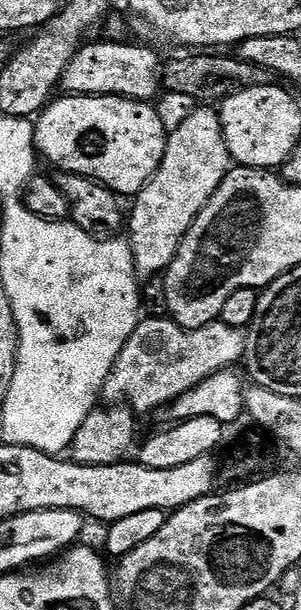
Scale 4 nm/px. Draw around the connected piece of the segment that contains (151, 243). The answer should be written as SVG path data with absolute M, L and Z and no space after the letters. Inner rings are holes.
M198 106L178 126L178 130L168 133L168 145L158 170L148 180L148 185L136 193L134 197L136 205L133 206L132 212L130 208L126 216L126 239L128 247L132 249L132 263L141 277L156 275L159 277L168 271L170 262L174 262L178 254L178 246L182 246L190 226L196 221L206 202L210 202L214 190L218 190L232 163L232 155L228 152L222 134L220 113L215 107Z

